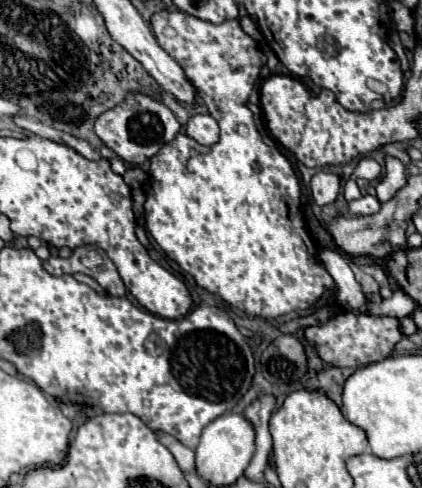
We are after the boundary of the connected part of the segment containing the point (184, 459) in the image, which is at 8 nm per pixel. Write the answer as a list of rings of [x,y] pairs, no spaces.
[[[156,432],[158,440],[174,454],[178,466],[184,470],[184,472],[196,472],[196,462],[194,462],[194,450],[184,446],[182,442],[178,442],[174,436],[166,434],[166,432]]]

